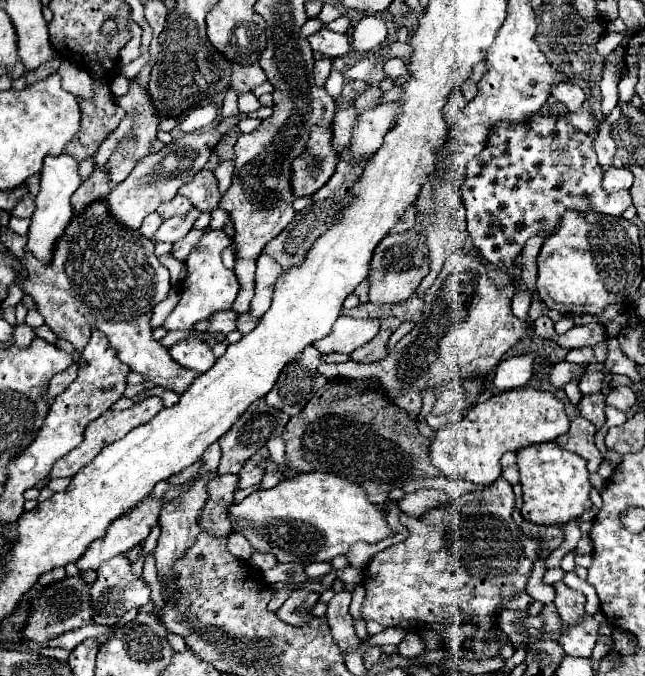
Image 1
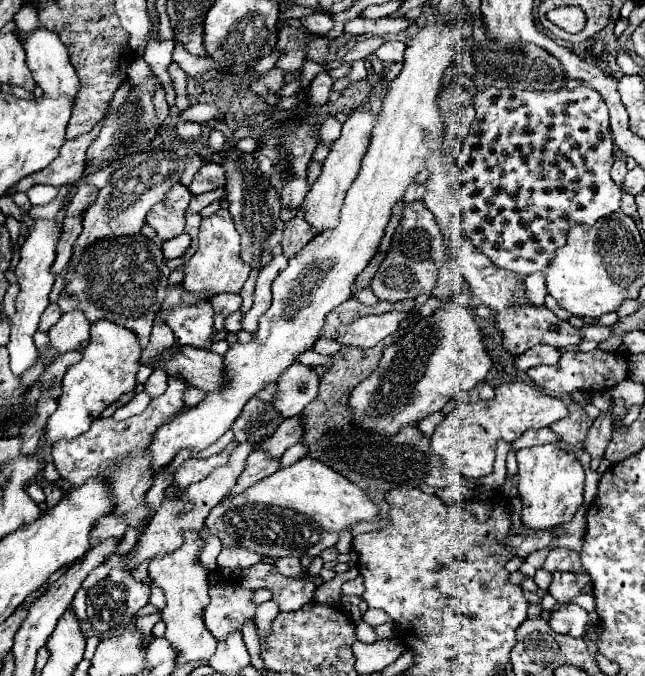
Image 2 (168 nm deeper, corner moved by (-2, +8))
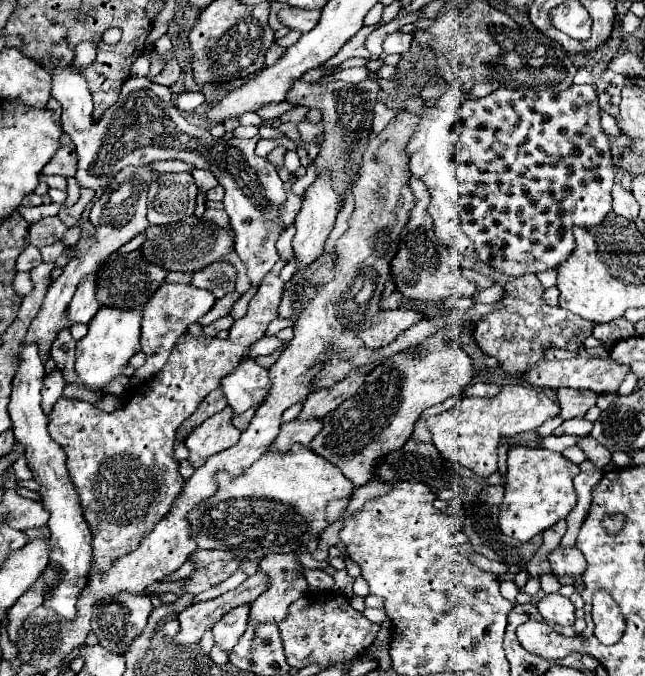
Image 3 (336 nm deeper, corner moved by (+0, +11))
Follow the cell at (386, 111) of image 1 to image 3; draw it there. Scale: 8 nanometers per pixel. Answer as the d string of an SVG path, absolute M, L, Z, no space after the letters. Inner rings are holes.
M326 169L322 175L316 177L316 181L306 189L304 193L304 201L302 201L302 209L294 221L296 225L296 235L292 241L294 253L298 257L298 265L306 265L312 263L316 257L320 257L320 253L324 251L324 241L328 239L330 231L334 229L334 219L338 213L338 193L332 185L332 177L330 171Z

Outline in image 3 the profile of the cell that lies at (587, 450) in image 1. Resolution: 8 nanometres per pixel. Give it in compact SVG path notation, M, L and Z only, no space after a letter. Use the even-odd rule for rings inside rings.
M556 389L556 395L558 395L562 419L584 417L586 411L596 403L596 397L598 397L592 391L576 391L576 389Z

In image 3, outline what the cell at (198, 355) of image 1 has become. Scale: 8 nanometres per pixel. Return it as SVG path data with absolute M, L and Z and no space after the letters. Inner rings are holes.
M166 283L166 285L162 285L144 307L140 345L142 345L142 351L146 353L148 369L142 369L142 367L136 369L134 377L138 377L140 381L148 381L150 377L154 377L162 369L162 365L166 363L176 341L188 331L188 325L196 323L202 315L206 315L212 309L214 301L216 299L210 291L196 289L192 285L186 285L186 283L176 283L176 285Z

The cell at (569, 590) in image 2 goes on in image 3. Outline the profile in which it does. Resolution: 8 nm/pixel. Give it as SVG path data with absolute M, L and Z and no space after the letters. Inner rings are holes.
M568 547L568 549L554 549L550 555L548 555L548 561L550 561L550 567L552 567L552 573L556 577L576 577L580 579L582 573L586 571L586 561L582 557L582 553L576 549L576 547Z

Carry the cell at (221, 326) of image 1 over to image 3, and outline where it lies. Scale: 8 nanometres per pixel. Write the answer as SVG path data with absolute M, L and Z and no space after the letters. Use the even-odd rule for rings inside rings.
M232 291L232 293L224 295L222 299L218 299L218 301L214 303L214 307L212 307L204 317L200 317L200 319L198 319L198 323L200 323L202 327L206 327L206 325L210 325L212 321L216 321L216 319L220 319L220 317L228 315L228 313L230 313L230 309L232 309L232 305L234 305L238 299L240 299L240 295L238 295L236 291Z

